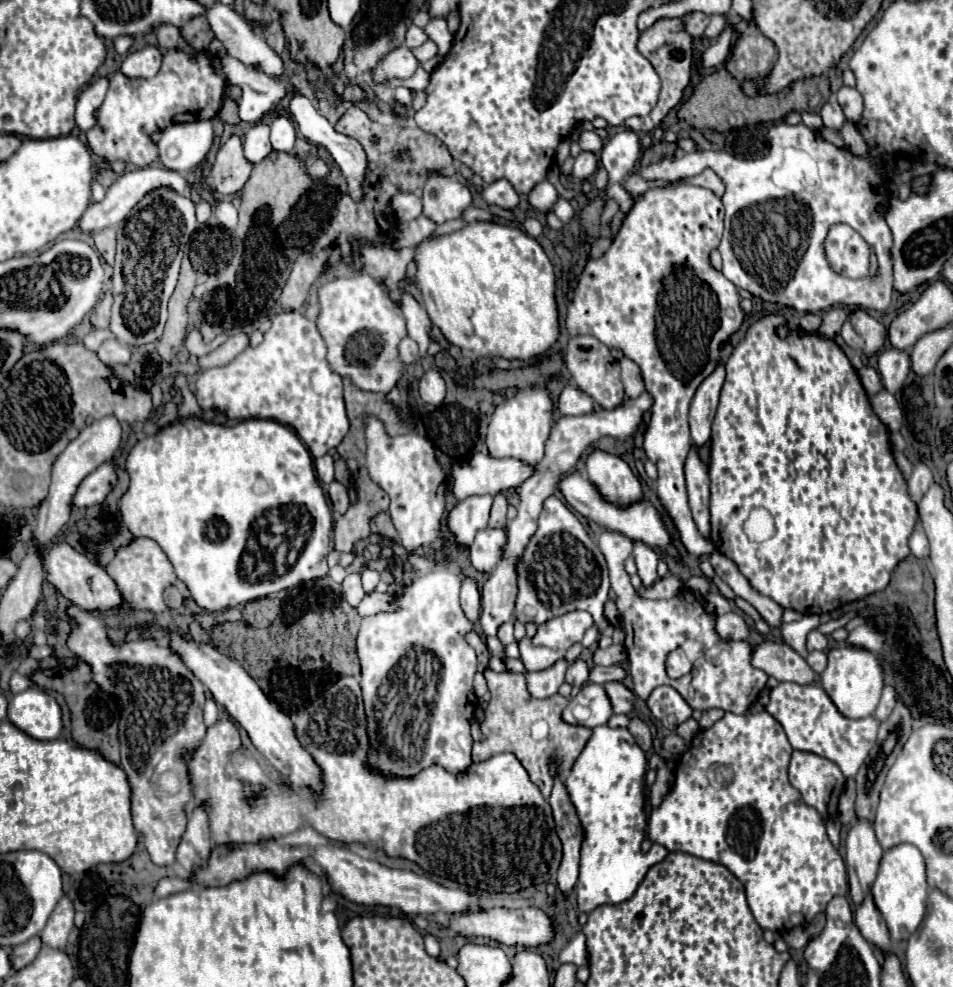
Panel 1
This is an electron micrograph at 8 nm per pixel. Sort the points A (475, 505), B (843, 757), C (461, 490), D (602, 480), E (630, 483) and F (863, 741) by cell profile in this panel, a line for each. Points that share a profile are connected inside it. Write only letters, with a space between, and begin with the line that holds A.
A
B F
C
D E

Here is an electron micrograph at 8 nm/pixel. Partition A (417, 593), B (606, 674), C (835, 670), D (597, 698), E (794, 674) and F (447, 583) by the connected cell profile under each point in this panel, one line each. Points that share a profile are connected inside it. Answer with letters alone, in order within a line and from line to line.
A F
B
C
D
E

